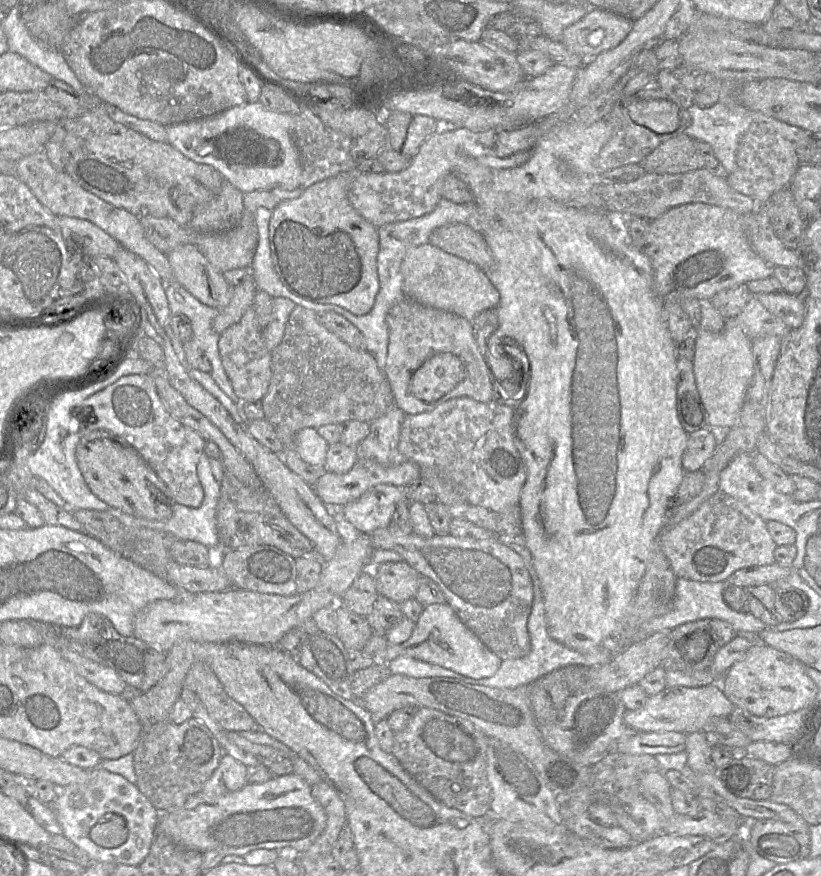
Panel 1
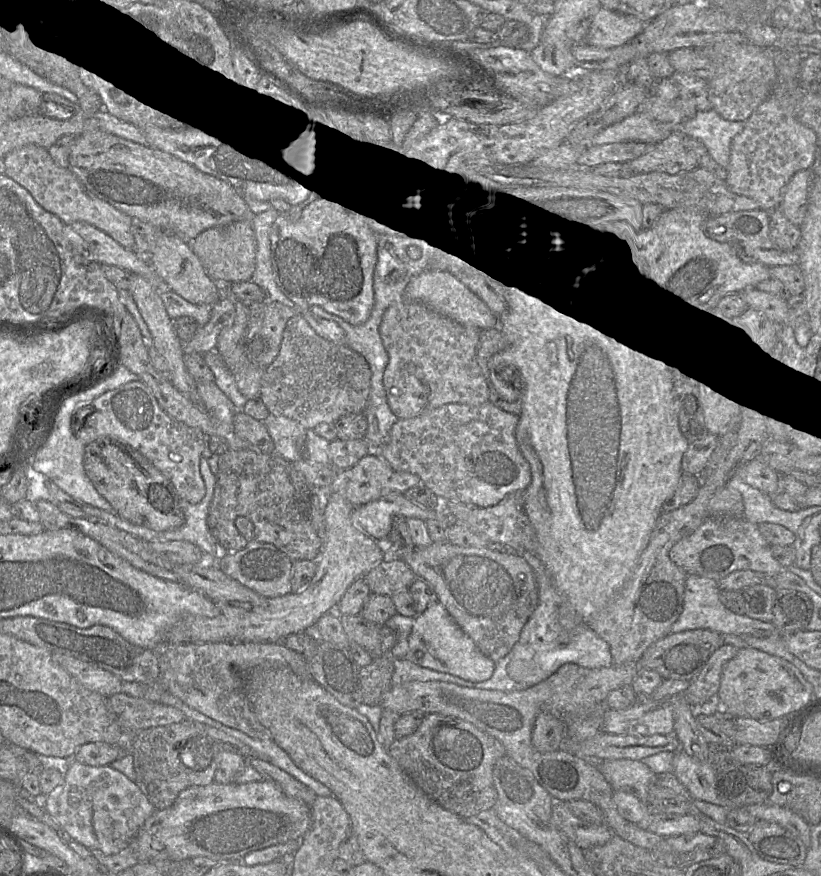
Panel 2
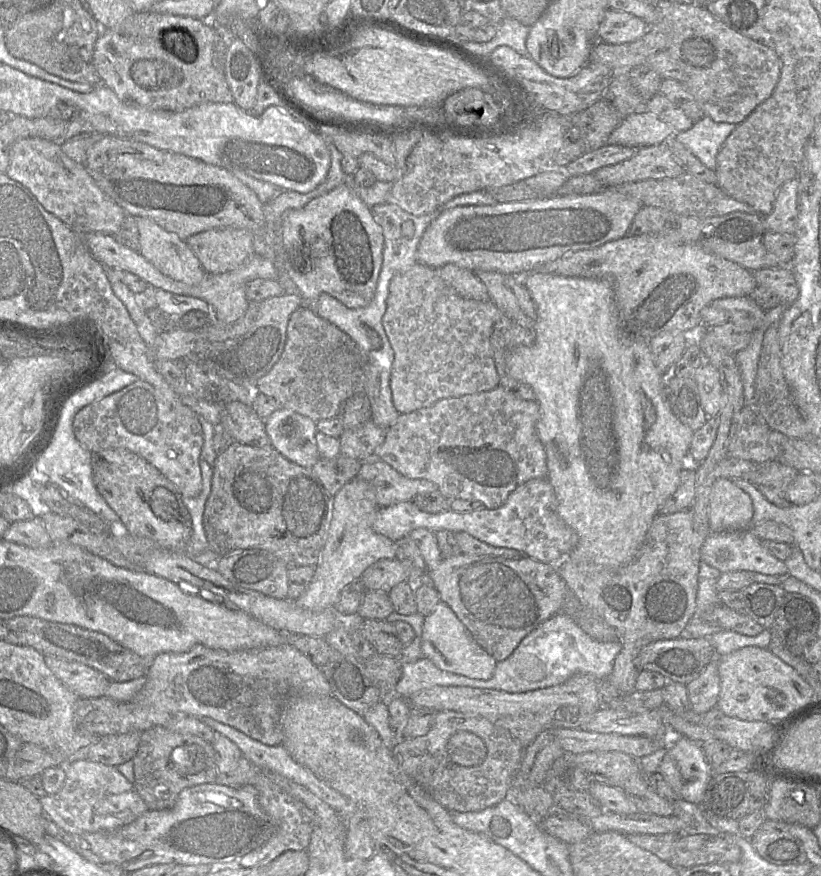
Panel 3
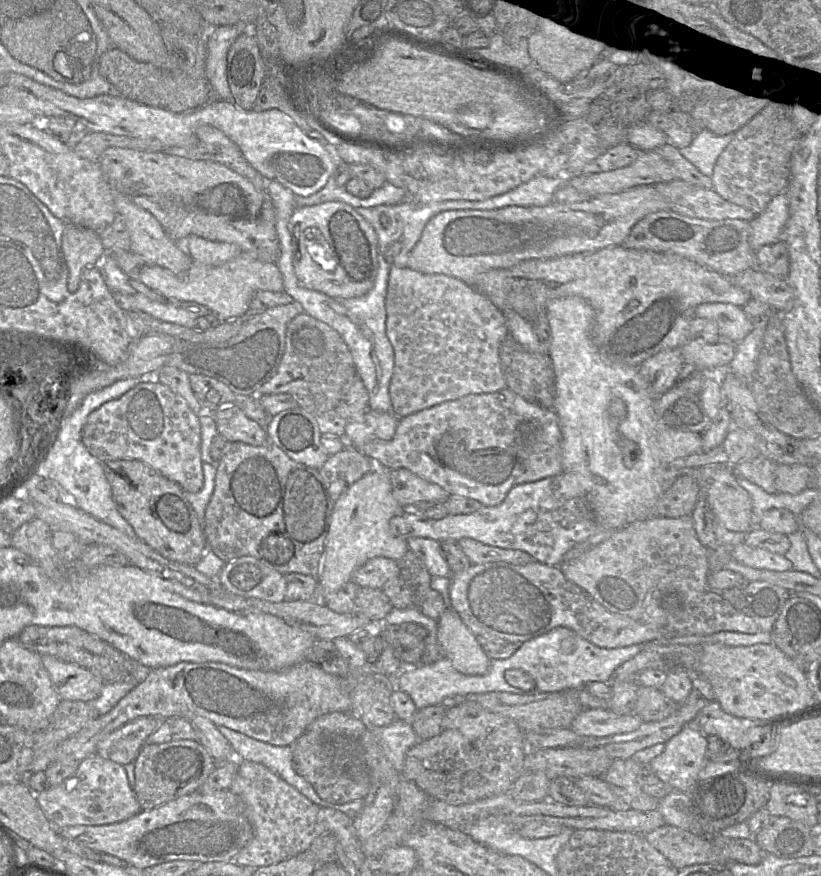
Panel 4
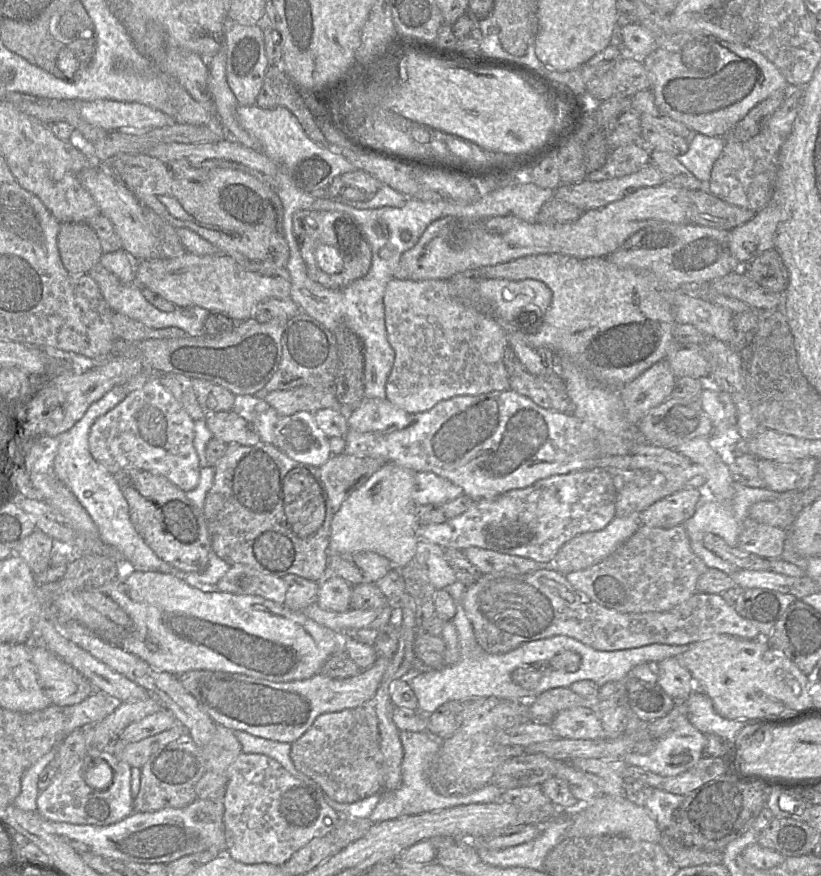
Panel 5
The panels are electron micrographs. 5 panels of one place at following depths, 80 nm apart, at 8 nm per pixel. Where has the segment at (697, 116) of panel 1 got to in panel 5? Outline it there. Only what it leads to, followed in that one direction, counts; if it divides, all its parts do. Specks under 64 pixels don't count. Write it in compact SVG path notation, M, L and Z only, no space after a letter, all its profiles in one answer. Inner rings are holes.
M693 133L689 138L686 153L676 158L699 180L709 182L716 159L719 157L726 139Z

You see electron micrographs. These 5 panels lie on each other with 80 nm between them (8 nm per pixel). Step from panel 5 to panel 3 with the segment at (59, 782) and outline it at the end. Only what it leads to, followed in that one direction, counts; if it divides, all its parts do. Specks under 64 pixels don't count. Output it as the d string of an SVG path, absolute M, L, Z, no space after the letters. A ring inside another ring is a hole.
M84 747L68 757L62 789L56 794L47 794L40 798L45 816L63 830L79 837L84 833L118 829L149 811L134 784L116 767L87 760L88 751L89 747Z

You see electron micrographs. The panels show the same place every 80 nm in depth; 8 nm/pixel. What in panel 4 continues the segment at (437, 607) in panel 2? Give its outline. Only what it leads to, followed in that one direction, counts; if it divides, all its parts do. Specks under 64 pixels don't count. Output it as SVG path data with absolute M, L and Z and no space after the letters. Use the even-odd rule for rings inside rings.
M447 607L437 620L437 640L452 666L465 675L483 675L491 660L458 613Z

